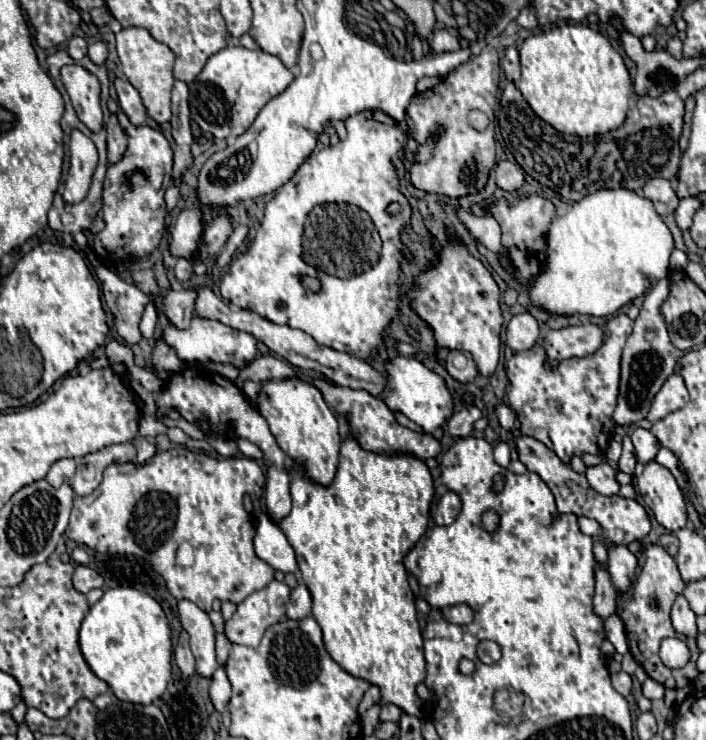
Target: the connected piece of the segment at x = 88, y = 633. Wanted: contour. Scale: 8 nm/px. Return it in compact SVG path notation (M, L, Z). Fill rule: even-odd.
M130 586L108 588L80 627L80 649L92 672L108 682L116 698L134 704L158 700L172 676L170 626L162 606Z

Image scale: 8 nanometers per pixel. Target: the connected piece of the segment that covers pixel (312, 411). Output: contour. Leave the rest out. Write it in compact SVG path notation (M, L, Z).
M292 376L286 380L266 380L256 398L256 406L268 420L270 432L274 434L278 446L292 460L300 460L306 466L308 478L324 486L330 484L336 474L340 434L338 420L322 398L322 392L312 382L306 382L300 376Z

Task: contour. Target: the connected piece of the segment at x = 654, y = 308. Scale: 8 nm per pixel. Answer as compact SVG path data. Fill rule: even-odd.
M662 278L656 282L656 286L652 286L652 290L644 296L640 314L634 320L634 330L626 340L626 346L622 352L620 396L618 396L618 406L614 410L614 422L620 426L628 426L630 422L646 418L652 398L656 396L660 386L666 382L666 378L674 372L678 350L670 342L664 316L660 316L660 304L668 298L668 292L670 292L668 278Z

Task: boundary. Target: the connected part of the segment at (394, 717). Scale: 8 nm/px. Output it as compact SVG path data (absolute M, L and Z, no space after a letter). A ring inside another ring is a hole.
M384 704L382 706L382 712L380 712L380 720L390 720L390 722L398 722L400 720L400 714L402 710L394 704Z

